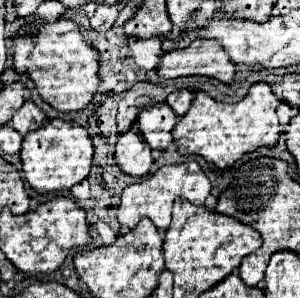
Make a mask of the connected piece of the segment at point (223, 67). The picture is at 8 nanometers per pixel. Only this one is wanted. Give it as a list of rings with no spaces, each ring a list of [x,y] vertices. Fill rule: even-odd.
[[[196,38],[188,48],[164,54],[158,76],[208,76],[224,84],[232,84],[236,80],[236,64],[230,60],[220,42]]]

